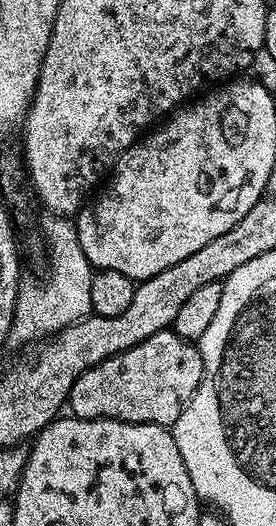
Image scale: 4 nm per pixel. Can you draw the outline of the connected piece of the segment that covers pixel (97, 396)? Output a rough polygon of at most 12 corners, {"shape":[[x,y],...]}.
{"shape":[[174,330],[85,370],[79,420],[173,426],[203,359]]}

